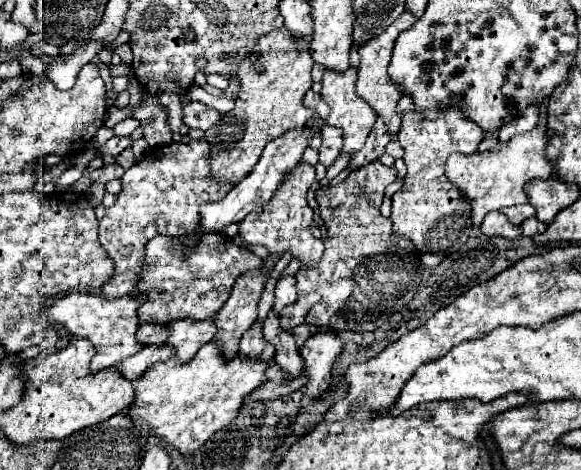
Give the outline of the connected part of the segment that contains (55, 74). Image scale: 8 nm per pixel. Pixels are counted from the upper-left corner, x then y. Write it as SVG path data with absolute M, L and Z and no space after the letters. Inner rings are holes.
M91 39L87 45L75 49L71 55L59 55L59 61L55 63L55 67L49 69L51 81L55 81L55 85L57 85L59 89L69 89L69 85L75 83L77 71L79 71L85 63L89 63L89 61L99 53L99 49L101 49L101 45L97 45L97 43Z

